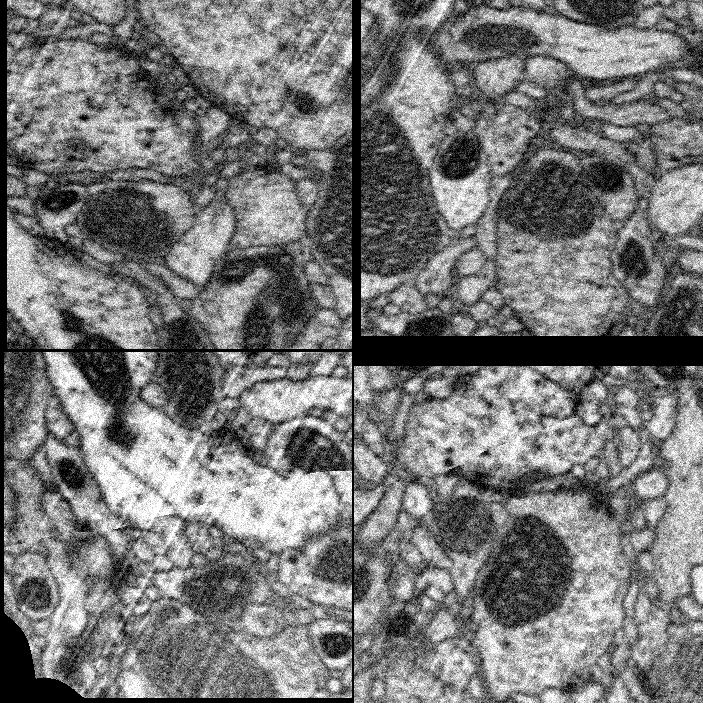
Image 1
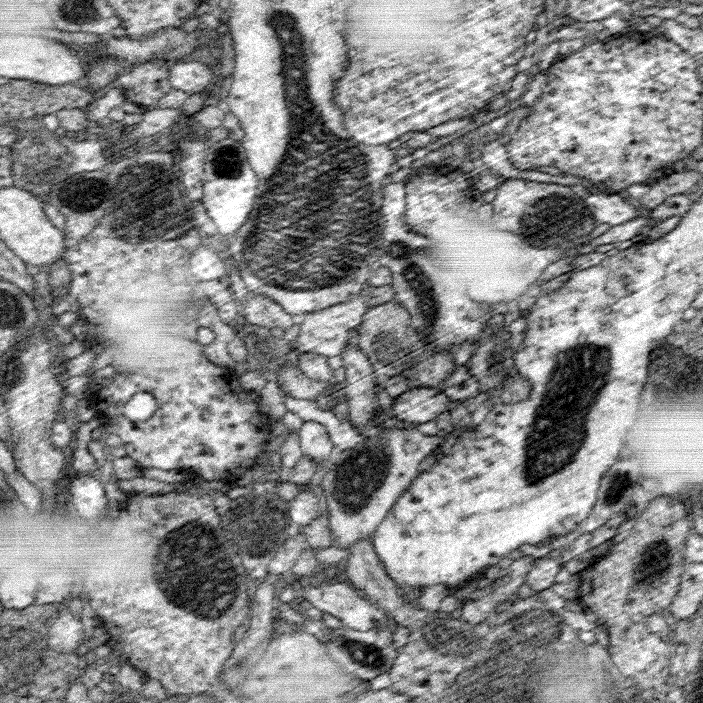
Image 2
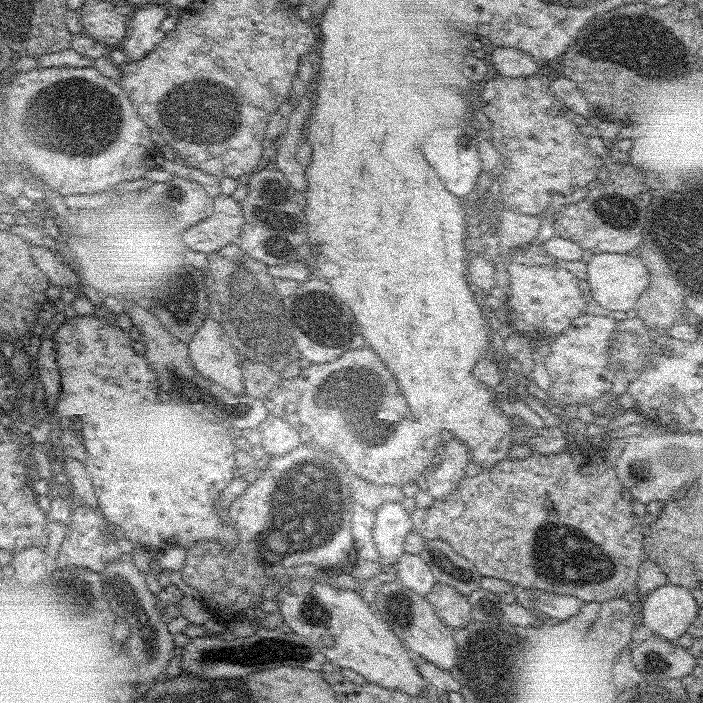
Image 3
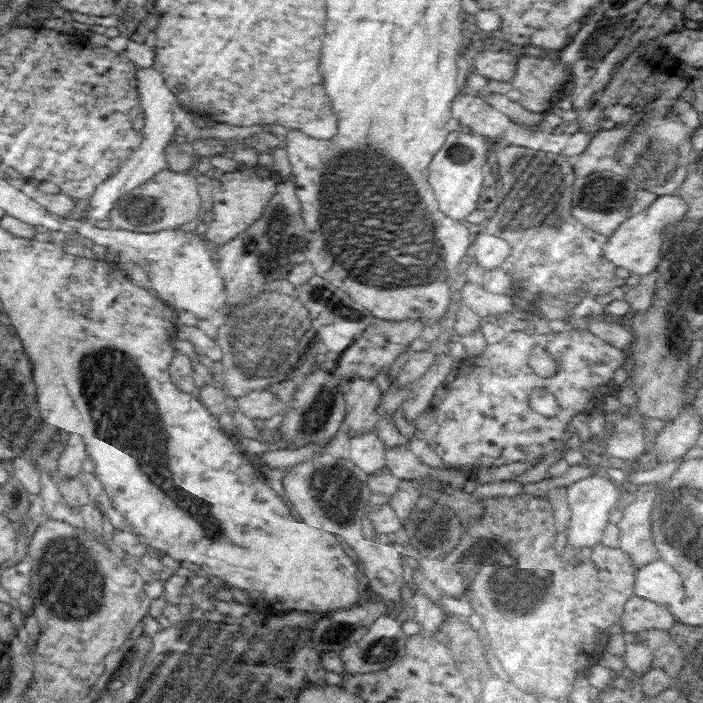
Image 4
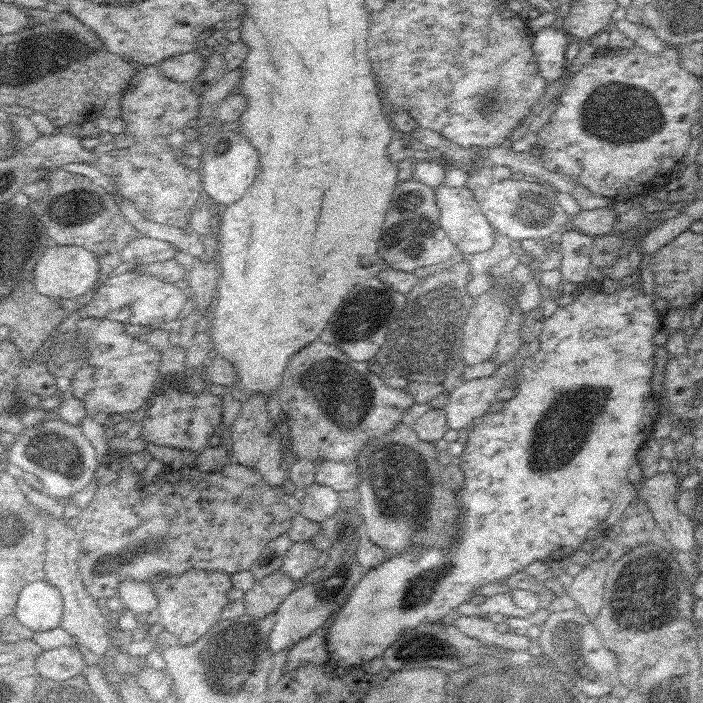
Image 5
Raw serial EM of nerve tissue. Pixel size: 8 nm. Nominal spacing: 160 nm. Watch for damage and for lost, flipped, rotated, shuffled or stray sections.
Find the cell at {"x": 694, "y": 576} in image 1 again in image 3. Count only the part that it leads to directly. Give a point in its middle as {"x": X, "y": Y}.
{"x": 668, "y": 612}

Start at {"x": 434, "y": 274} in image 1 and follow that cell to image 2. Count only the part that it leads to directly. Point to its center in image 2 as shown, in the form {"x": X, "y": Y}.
{"x": 258, "y": 311}

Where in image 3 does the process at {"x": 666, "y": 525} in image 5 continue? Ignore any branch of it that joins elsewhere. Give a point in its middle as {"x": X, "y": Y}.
{"x": 30, "y": 570}

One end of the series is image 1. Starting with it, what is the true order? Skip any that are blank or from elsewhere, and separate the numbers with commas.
1, 2, 4, 5, 3

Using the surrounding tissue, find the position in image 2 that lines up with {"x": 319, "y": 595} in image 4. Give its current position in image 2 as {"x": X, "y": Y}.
{"x": 401, "y": 589}

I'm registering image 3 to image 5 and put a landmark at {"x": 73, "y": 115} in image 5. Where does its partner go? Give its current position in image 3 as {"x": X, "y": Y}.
{"x": 616, "y": 115}

